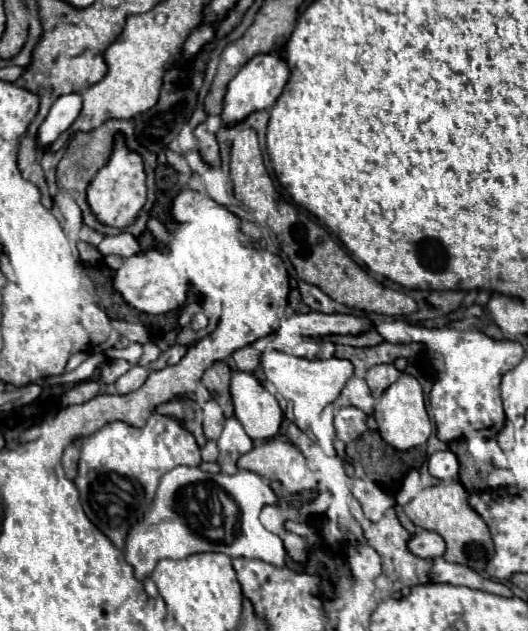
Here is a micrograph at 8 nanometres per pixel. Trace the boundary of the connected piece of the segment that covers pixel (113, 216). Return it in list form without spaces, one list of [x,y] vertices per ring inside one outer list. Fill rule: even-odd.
[[[118,135],[116,139],[116,147],[110,161],[98,171],[98,175],[90,183],[88,203],[102,223],[118,227],[118,229],[130,225],[136,219],[142,205],[146,203],[146,173],[144,173],[142,157],[126,149],[122,135]]]

